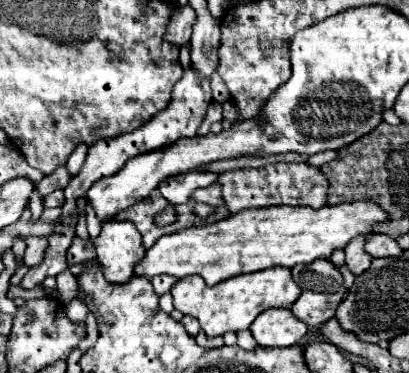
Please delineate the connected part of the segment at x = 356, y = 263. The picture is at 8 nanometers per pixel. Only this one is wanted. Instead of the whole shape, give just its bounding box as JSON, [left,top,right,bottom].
[346,237,372,275]

